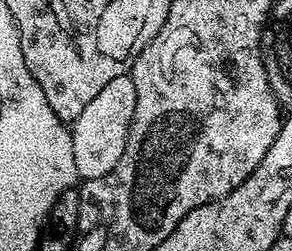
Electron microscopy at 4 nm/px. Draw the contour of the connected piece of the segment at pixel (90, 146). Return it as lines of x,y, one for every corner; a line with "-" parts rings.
128,74
118,76
82,108
82,116
71,123
74,144
74,164
81,179
105,178
122,160
128,149
128,128
132,125
132,113
136,107
134,80

